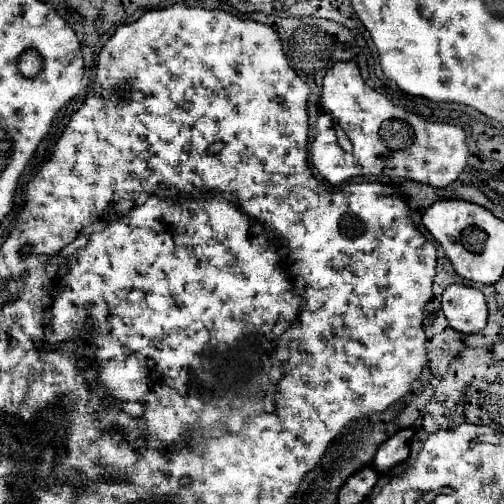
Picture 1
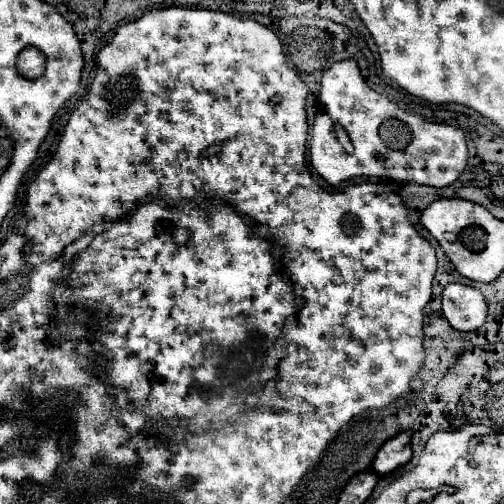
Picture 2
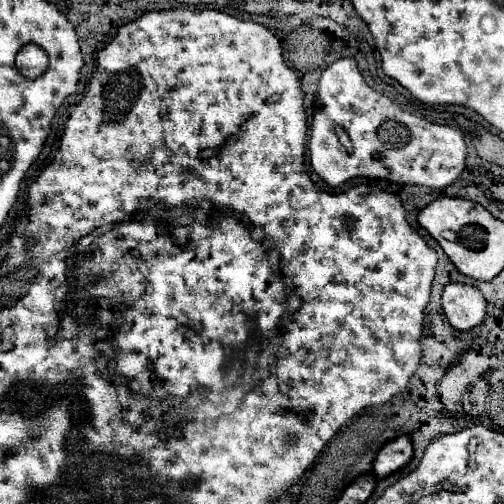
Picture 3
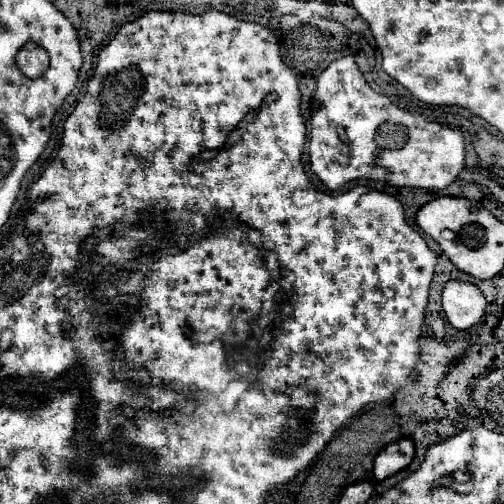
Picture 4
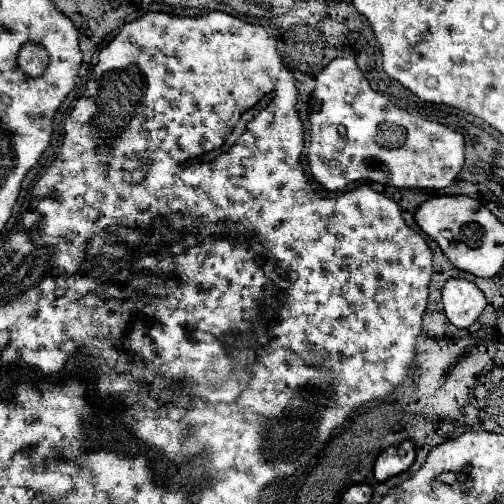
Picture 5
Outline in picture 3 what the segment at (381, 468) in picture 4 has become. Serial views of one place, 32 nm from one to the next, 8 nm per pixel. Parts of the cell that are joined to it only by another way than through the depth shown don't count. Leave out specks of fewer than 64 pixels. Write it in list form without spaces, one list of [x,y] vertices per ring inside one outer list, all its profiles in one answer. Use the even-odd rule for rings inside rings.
[[[400,436],[388,442],[374,460],[374,476],[376,478],[390,476],[392,472],[404,468],[412,460],[412,456],[414,456],[414,448],[410,436]]]

